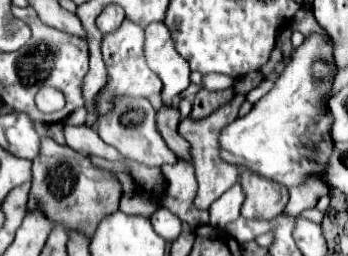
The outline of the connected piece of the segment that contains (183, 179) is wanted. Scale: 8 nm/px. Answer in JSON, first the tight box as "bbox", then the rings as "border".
{"bbox":[162,161,208,229],"border":[[[178,161],[176,165],[164,165],[162,173],[168,179],[168,189],[162,197],[162,205],[176,213],[182,221],[186,221],[194,229],[198,225],[206,225],[208,211],[200,211],[192,203],[196,195],[194,167],[190,163]]]}

